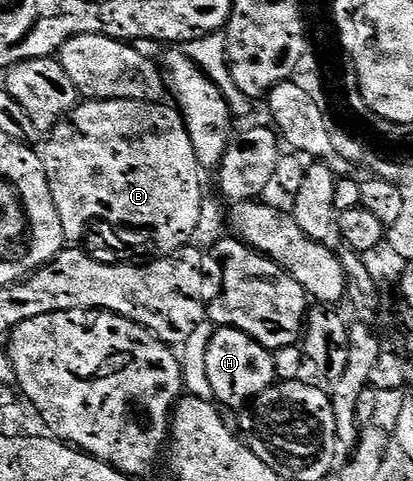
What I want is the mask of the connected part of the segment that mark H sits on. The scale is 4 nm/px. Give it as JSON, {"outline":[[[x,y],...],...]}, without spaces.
{"outline":[[[218,327],[207,346],[207,382],[211,382],[213,400],[222,409],[241,408],[275,384],[273,352],[255,342],[238,328]]]}

